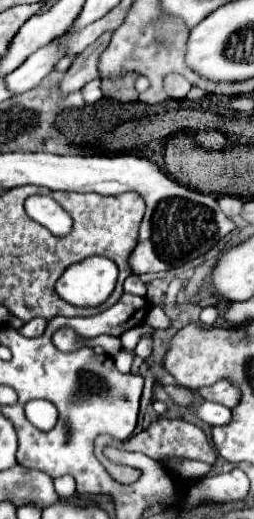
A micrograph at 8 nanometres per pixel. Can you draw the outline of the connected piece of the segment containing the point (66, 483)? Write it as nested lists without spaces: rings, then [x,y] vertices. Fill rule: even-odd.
[[[60,476],[54,480],[54,486],[56,486],[56,492],[60,496],[72,496],[76,490],[74,490],[74,478],[72,476]]]

